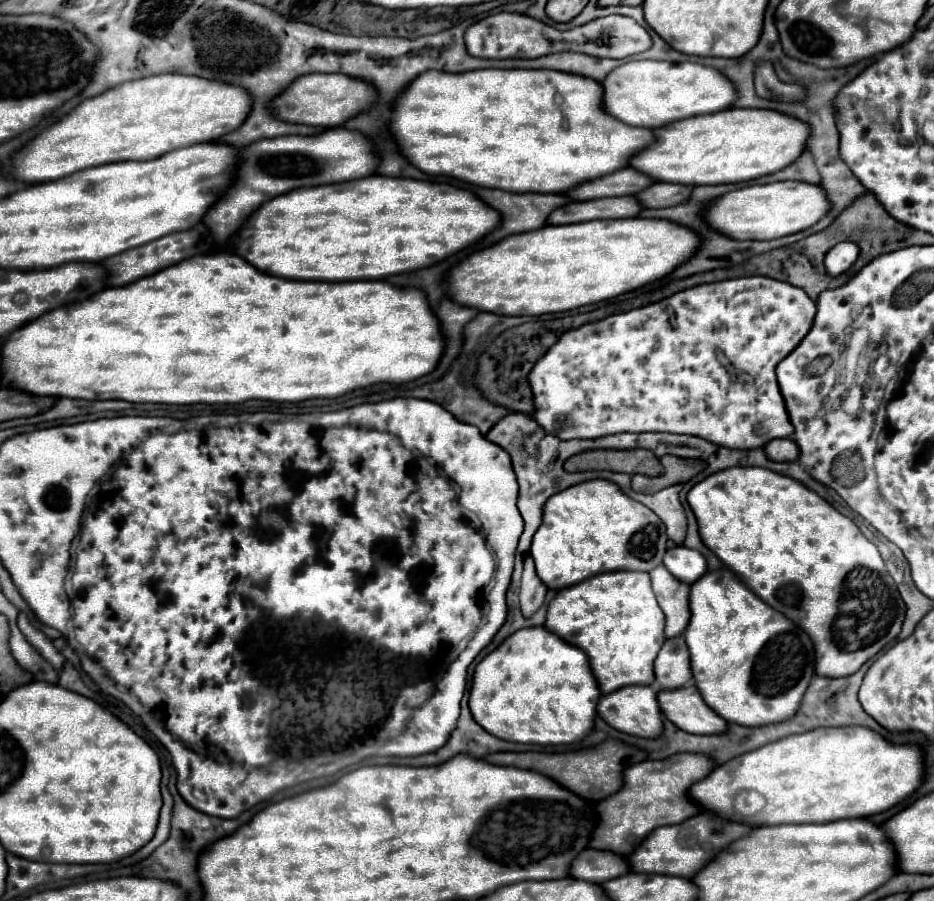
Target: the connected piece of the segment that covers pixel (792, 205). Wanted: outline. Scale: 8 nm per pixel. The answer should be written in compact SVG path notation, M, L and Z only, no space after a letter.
M786 180L732 190L710 202L704 216L712 228L720 230L722 234L734 240L774 240L814 226L826 216L830 208L832 206L826 198L826 190L818 184Z

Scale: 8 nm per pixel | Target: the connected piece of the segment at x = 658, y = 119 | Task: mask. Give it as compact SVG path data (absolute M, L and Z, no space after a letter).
M632 60L612 70L602 86L606 112L624 124L644 128L660 128L690 116L714 114L730 108L738 100L738 90L732 80L712 66L694 62L672 64L656 60Z

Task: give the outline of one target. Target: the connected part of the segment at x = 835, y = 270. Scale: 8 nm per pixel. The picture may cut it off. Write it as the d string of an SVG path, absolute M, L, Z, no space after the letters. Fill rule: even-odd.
M840 242L826 254L826 270L830 276L840 276L858 258L860 248L854 242Z

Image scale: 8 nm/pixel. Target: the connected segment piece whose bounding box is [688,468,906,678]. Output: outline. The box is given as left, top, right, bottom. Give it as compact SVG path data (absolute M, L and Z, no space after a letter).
M728 468L728 470L716 472L716 474L704 478L702 482L698 482L688 492L688 504L690 504L690 508L694 510L694 514L698 518L698 530L700 530L702 542L724 562L724 566L728 566L758 598L762 598L774 610L782 612L800 630L804 630L810 636L810 640L814 644L814 670L816 670L818 676L842 678L842 676L850 676L850 674L858 672L864 662L868 662L874 654L878 654L886 644L890 644L900 634L906 606L904 606L904 602L898 594L898 588L896 588L894 580L886 572L886 566L884 566L884 560L882 560L878 548L870 540L864 538L860 528L850 518L840 514L832 504L828 504L816 492L808 490L798 480L788 478L788 476L780 476L780 474L776 474L772 470L766 470L766 468Z

